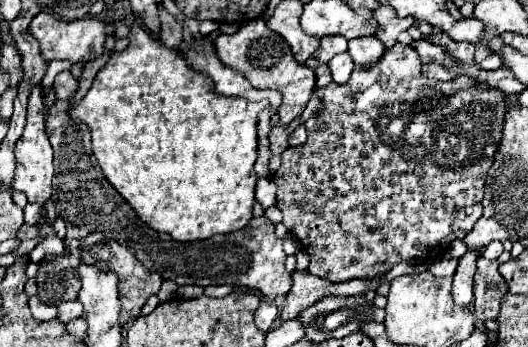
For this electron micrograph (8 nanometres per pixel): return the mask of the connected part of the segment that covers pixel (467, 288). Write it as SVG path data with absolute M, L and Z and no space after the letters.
M470 249L462 255L456 275L454 275L454 287L452 287L452 297L460 305L470 305L474 299L474 273L476 273L476 261L484 253L482 249Z

